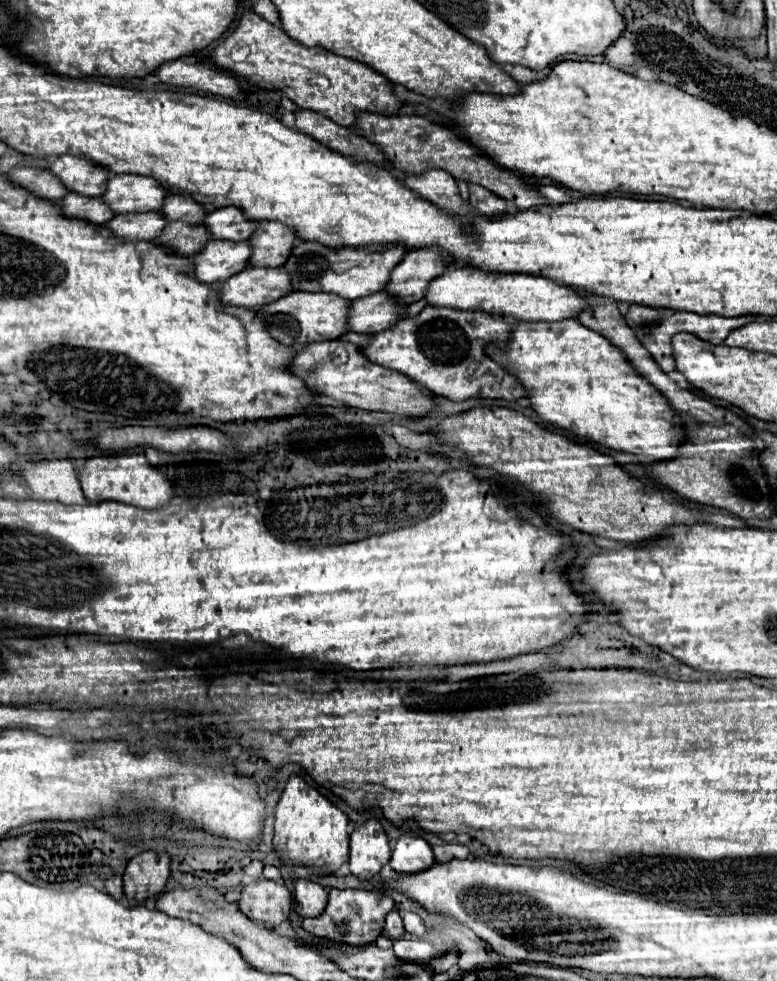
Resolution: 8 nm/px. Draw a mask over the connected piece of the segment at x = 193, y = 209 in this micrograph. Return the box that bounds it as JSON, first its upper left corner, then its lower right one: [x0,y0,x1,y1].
[162,194,208,222]

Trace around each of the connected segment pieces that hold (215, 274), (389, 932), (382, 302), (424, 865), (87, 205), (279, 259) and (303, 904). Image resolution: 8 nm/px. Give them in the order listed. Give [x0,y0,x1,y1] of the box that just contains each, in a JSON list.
[[192,240,248,284],[384,910,404,940],[348,292,404,334],[390,834,436,874],[58,192,116,224],[250,222,300,266],[294,880,328,916]]

